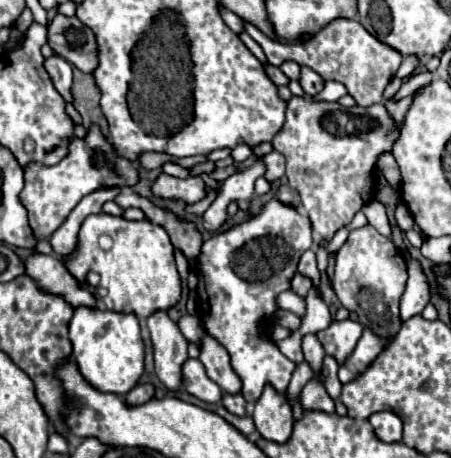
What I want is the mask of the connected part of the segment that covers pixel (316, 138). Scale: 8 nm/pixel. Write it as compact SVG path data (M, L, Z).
M292 96L286 108L286 122L272 138L274 150L286 158L286 178L296 190L302 210L310 216L318 236L330 240L338 228L350 224L354 214L374 196L374 164L380 152L392 148L400 128L394 128L384 104L372 108L344 108L338 102L316 102L306 96Z

